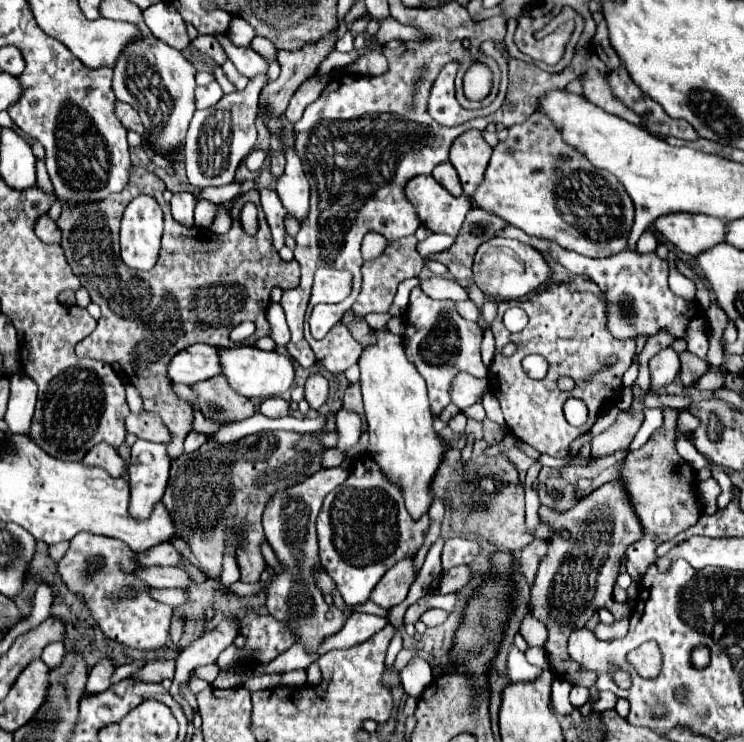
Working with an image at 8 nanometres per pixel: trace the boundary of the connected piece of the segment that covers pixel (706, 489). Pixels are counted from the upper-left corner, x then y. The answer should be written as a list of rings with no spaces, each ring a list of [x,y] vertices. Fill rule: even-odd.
[[[714,477],[700,481],[698,493],[700,493],[700,499],[704,503],[704,513],[716,513],[716,497],[720,495],[720,491],[722,489]]]

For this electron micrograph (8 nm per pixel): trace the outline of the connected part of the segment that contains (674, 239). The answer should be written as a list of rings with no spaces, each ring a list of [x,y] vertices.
[[[674,213],[654,219],[652,229],[688,255],[698,255],[700,251],[714,247],[716,243],[724,241],[726,233],[722,219],[690,213]]]

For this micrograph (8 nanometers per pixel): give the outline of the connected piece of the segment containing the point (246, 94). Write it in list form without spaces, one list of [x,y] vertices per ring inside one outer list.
[[[266,75],[250,79],[244,91],[224,95],[214,107],[200,109],[194,113],[186,143],[184,143],[184,161],[188,181],[194,187],[222,187],[234,181],[236,167],[252,151],[256,143],[256,105],[260,89],[266,85]]]

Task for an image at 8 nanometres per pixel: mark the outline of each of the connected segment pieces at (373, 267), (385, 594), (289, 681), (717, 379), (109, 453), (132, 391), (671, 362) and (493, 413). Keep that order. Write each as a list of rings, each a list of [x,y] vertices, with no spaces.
[[[410,235],[410,237],[402,237],[398,241],[392,241],[388,243],[386,251],[374,259],[374,261],[365,261],[362,265],[362,291],[356,299],[356,303],[352,305],[352,311],[356,315],[366,315],[366,313],[386,313],[392,305],[392,299],[396,295],[396,287],[400,281],[408,279],[408,277],[418,277],[422,265],[424,265],[424,259],[416,253],[416,237]]]
[[[408,557],[386,571],[386,575],[378,581],[378,587],[374,587],[370,601],[374,601],[384,609],[390,609],[392,605],[398,605],[406,599],[412,581],[414,581],[414,567],[412,559]]]
[[[306,669],[282,673],[278,685],[280,685],[280,687],[302,687],[302,685],[306,685]]]
[[[714,369],[710,373],[706,373],[702,379],[698,379],[698,383],[694,385],[696,389],[708,389],[708,391],[716,391],[724,385],[724,377],[720,375],[720,369]]]
[[[98,443],[96,447],[92,447],[86,457],[82,459],[82,465],[88,467],[102,467],[108,473],[118,473],[118,477],[124,471],[124,459],[118,455],[118,451],[114,447],[110,447],[108,443]]]
[[[130,383],[126,387],[126,400],[130,411],[139,414],[143,409],[143,401],[138,390]]]
[[[666,347],[658,355],[650,359],[650,387],[648,391],[658,391],[674,381],[674,377],[680,371],[680,355],[672,349]]]
[[[488,392],[482,398],[482,405],[488,419],[495,422],[500,427],[504,427],[505,429],[507,428],[500,404],[493,393]]]

